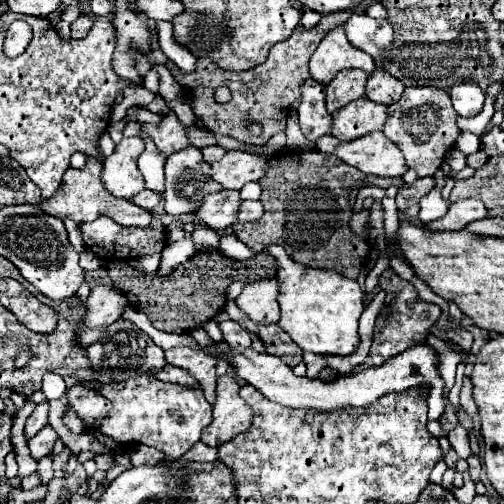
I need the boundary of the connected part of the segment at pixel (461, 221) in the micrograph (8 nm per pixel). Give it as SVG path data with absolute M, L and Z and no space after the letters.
M462 199L456 203L450 203L450 209L444 217L428 223L426 227L430 231L460 231L468 223L488 217L488 209L480 199Z

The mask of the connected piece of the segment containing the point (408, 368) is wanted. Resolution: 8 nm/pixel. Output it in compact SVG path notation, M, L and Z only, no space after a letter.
M414 345L412 349L404 351L402 355L396 355L392 359L388 359L388 363L380 365L380 367L370 367L364 369L360 373L348 375L348 377L340 377L336 381L320 381L320 379L308 379L308 377L296 377L292 373L292 369L278 357L268 355L268 353L256 353L252 347L238 351L238 349L224 349L222 353L216 353L220 357L224 357L228 361L230 367L234 367L236 377L240 377L242 381L254 385L258 391L262 391L268 399L286 405L286 407L294 407L294 409L318 409L318 411L332 411L332 409L340 409L340 407L366 407L370 403L374 403L376 399L380 399L380 395L386 393L400 393L412 387L418 387L422 383L432 385L431 392L427 399L428 403L428 420L438 420L445 409L442 397L444 389L444 379L438 375L436 369L436 353L432 347L428 345Z

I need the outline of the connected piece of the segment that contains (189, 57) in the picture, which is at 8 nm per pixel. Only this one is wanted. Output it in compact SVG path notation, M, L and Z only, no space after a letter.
M156 23L156 31L158 31L158 41L160 41L160 49L164 51L164 55L174 61L180 69L190 71L196 65L196 57L176 41L174 31L172 31L172 23Z

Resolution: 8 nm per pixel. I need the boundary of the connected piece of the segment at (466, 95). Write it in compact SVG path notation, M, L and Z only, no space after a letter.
M458 83L448 89L452 97L452 107L460 117L474 117L482 111L484 91L476 83Z

